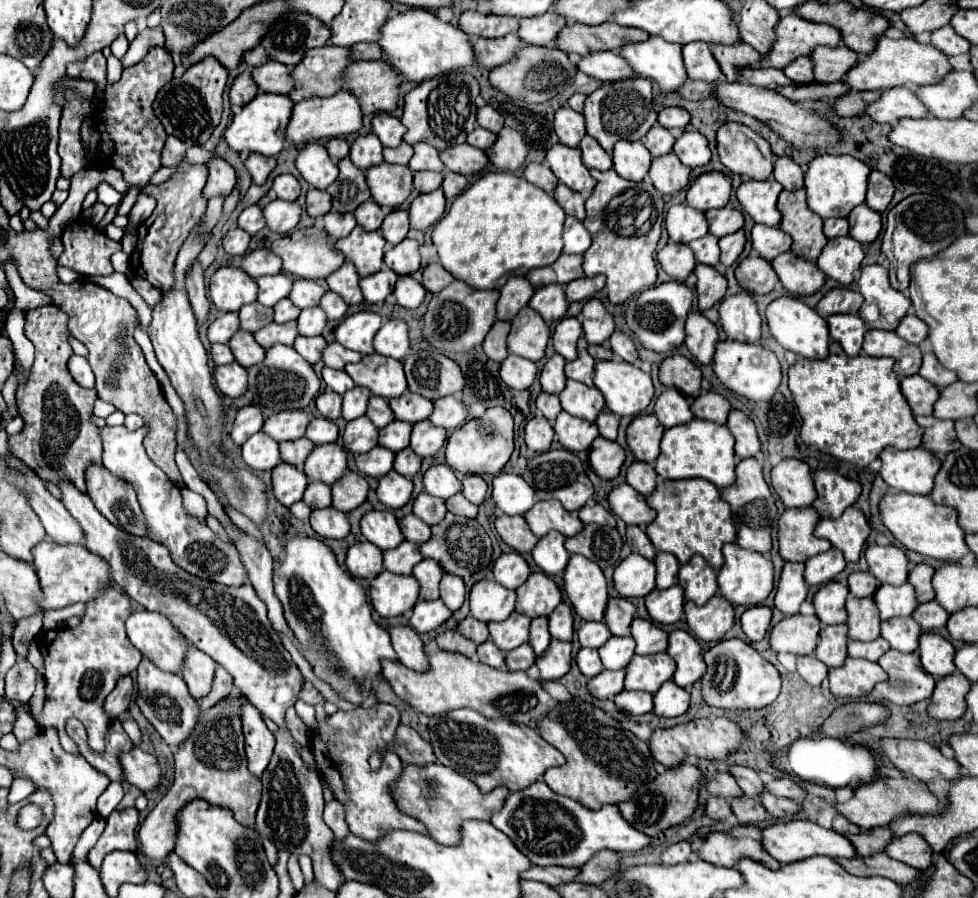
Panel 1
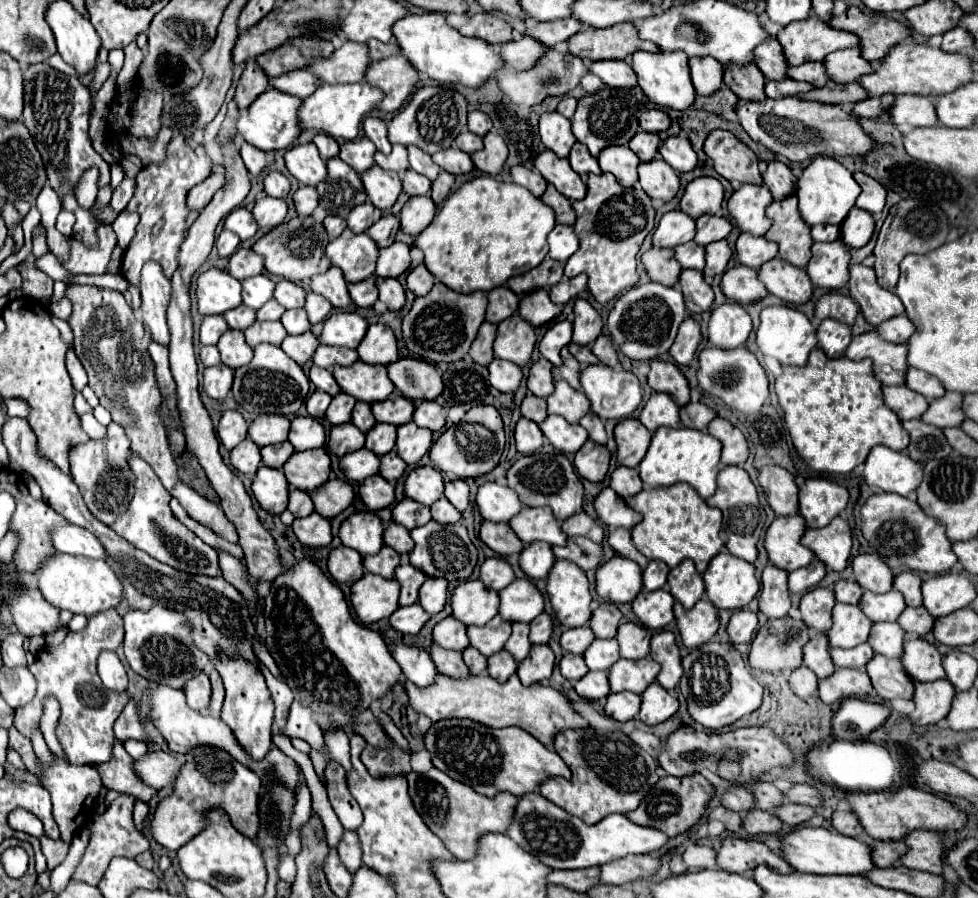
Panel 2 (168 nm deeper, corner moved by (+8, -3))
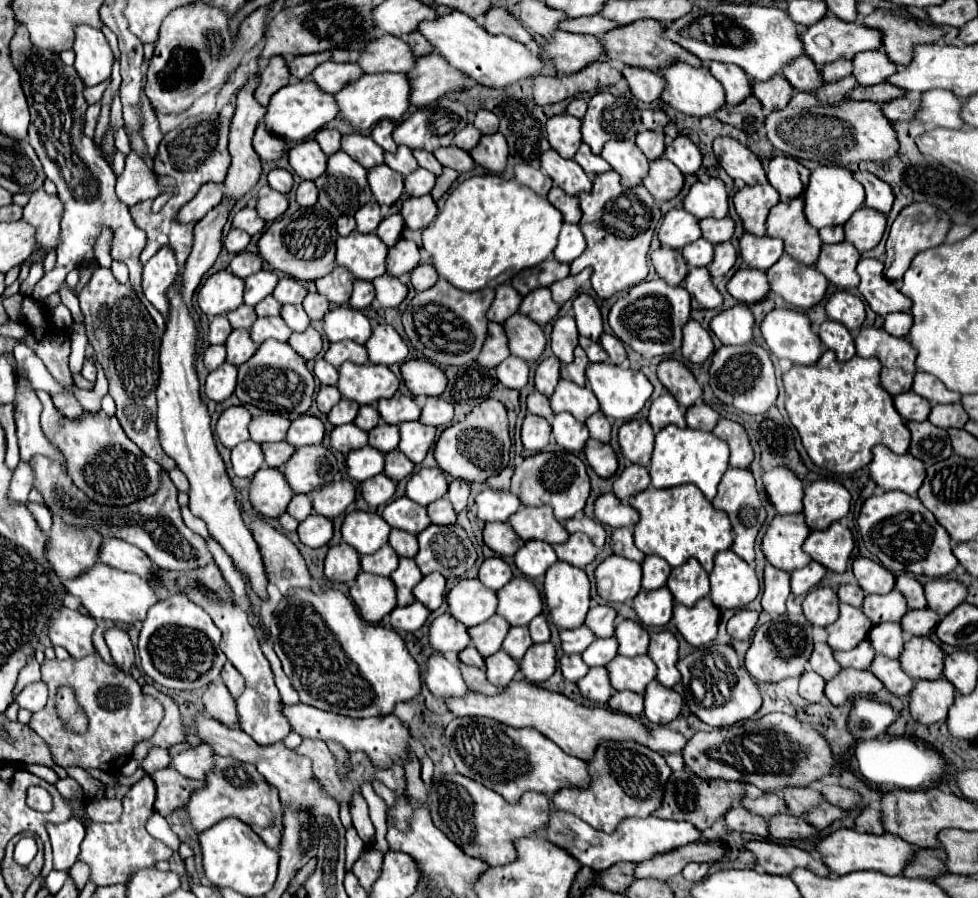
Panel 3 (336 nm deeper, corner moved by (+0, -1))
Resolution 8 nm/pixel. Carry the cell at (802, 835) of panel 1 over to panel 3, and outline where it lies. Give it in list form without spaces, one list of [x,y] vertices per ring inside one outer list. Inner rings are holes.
[[[841,828],[837,832],[833,832],[831,836],[823,838],[817,846],[817,850],[823,856],[823,862],[829,866],[829,870],[837,876],[845,876],[857,870],[879,870],[883,874],[889,876],[897,876],[903,874],[905,866],[909,864],[909,858],[915,854],[915,848],[905,842],[903,838],[895,836],[895,834],[867,834],[867,832],[857,832],[857,830],[849,830],[849,828]]]

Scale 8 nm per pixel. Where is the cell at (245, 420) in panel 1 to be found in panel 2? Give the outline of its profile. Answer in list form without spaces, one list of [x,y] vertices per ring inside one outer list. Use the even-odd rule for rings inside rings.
[[[227,410],[221,416],[221,422],[217,426],[217,434],[227,450],[233,450],[241,440],[247,438],[247,428],[249,424],[241,416],[239,410]]]

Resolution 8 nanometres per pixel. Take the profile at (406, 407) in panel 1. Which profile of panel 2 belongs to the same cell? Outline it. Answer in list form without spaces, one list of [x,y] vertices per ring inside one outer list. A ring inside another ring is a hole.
[[[403,396],[375,402],[375,404],[371,404],[371,408],[373,408],[373,416],[377,422],[389,422],[395,426],[411,422],[413,412],[415,412],[415,404]]]

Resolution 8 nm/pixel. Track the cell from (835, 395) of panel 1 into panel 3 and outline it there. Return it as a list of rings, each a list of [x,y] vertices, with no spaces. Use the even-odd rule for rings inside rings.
[[[825,350],[817,364],[813,366],[793,366],[783,374],[783,386],[787,392],[785,408],[791,424],[797,428],[809,458],[833,474],[853,474],[871,462],[871,448],[877,444],[887,446],[895,454],[905,454],[909,448],[911,434],[897,414],[891,396],[879,386],[881,362],[877,358],[851,358],[849,362],[837,362],[831,350]]]

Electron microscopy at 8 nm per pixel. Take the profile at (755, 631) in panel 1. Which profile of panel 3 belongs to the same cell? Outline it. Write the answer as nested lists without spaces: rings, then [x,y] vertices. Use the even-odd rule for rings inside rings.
[[[739,610],[735,612],[735,616],[727,622],[727,632],[733,640],[749,640],[751,638],[751,632],[757,624],[757,612],[753,610]]]

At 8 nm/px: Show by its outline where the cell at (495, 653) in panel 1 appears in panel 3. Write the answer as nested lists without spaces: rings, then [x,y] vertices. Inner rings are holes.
[[[467,646],[465,650],[461,650],[459,652],[459,660],[463,662],[463,664],[469,664],[469,666],[477,666],[477,668],[485,668],[485,664],[483,664],[483,658],[481,658],[481,654],[473,648],[473,646]]]

